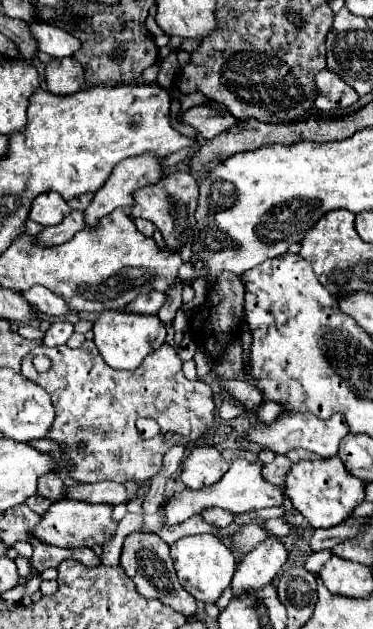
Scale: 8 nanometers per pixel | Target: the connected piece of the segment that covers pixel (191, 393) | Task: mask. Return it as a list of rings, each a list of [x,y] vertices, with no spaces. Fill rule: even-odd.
[[[86,340],[76,350],[66,344],[56,348],[38,346],[22,358],[20,372],[52,396],[56,418],[46,438],[60,446],[68,476],[74,482],[146,482],[158,474],[164,454],[174,444],[192,444],[214,426],[214,396],[210,386],[202,380],[188,380],[184,376],[182,360],[170,344],[148,354],[142,366],[130,372],[106,366],[92,340]],[[36,354],[50,358],[52,366],[48,372],[38,374],[34,370],[32,358]],[[138,418],[156,420],[160,434],[152,440],[144,440],[136,430]],[[168,432],[174,434],[174,442],[164,440]]]

